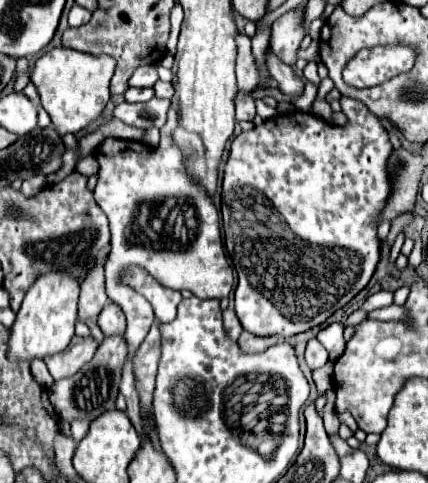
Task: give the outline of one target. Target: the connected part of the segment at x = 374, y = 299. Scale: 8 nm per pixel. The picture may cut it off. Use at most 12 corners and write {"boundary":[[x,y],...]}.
{"boundary":[[392,292],[368,296],[361,309],[371,312],[392,304]]}

